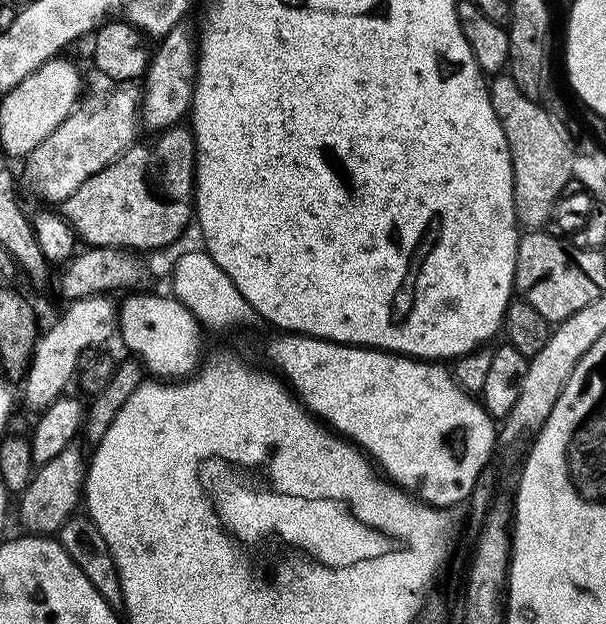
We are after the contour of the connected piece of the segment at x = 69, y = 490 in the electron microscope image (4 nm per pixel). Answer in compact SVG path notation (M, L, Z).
M73 442L69 448L62 450L50 462L39 465L33 471L32 480L24 492L19 493L20 520L24 523L23 531L38 536L52 536L59 533L70 517L81 507L86 475L86 452L79 448L79 443Z

